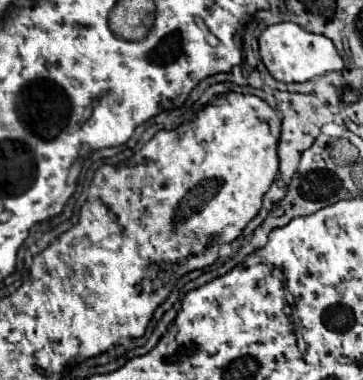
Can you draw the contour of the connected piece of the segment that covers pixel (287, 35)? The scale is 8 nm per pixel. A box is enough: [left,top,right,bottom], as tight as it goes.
[259,22,345,82]

